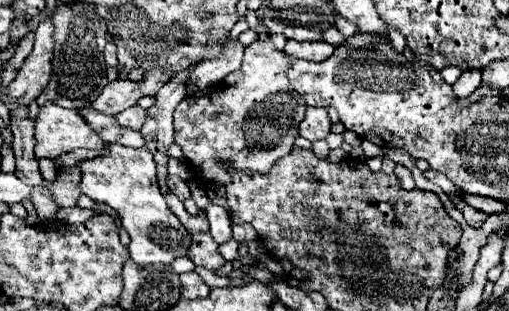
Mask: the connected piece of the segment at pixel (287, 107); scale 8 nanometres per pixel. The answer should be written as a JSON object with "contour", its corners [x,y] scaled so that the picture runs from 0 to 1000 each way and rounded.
{"contour":[[[499,132],[479,164],[475,215],[444,241],[440,260],[420,293],[393,312],[361,312],[350,331],[350,344],[342,350],[342,447],[358,473],[361,505],[373,518],[373,531],[385,537],[405,582],[444,588],[452,576],[444,550],[432,537],[432,518],[452,518],[472,543],[523,550],[542,511],[558,505],[574,479],[601,331],[593,325],[593,305],[578,299],[562,248],[562,228],[570,215],[574,215],[570,183],[546,164],[534,132]]]}

